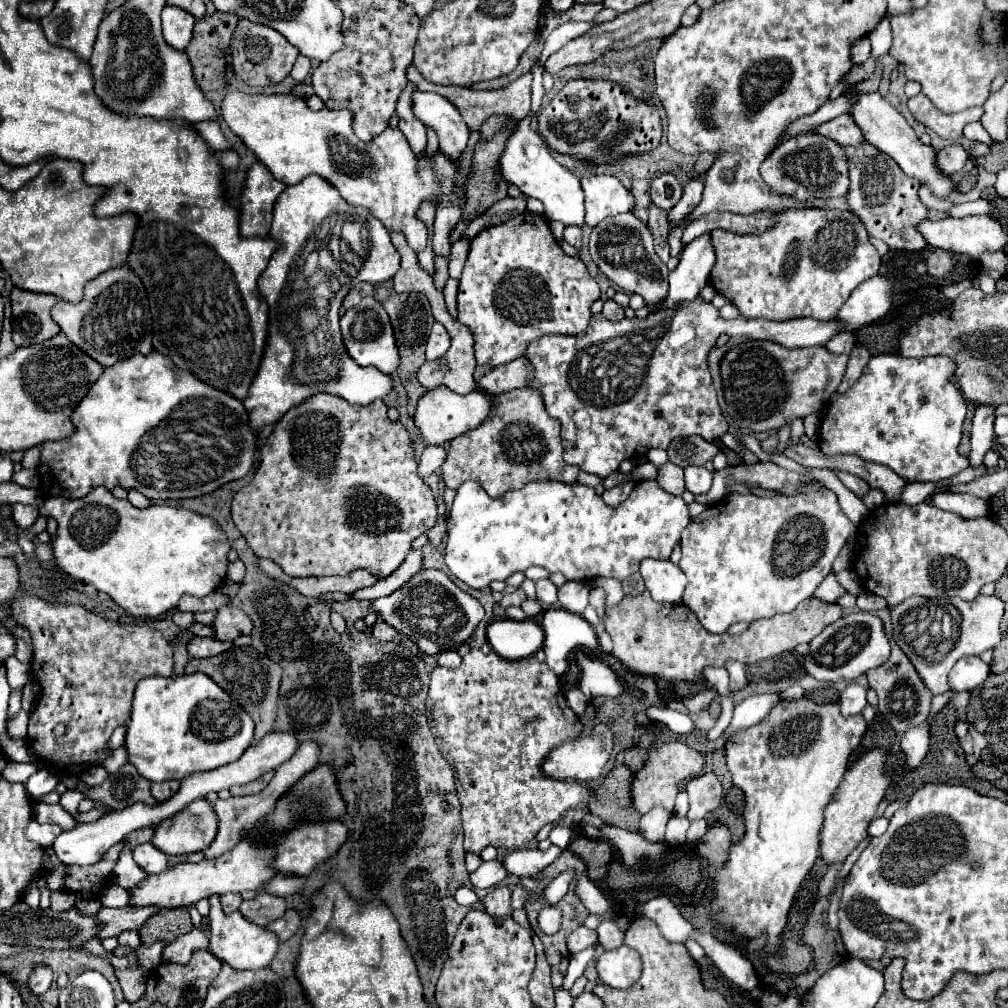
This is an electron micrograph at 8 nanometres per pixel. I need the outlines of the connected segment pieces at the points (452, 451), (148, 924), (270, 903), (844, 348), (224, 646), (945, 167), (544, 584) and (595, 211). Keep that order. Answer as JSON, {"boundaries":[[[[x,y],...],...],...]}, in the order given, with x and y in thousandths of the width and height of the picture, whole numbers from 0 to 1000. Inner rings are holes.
{"boundaries":[[[[514,385],[490,395],[488,411],[480,421],[456,435],[450,435],[438,460],[438,476],[452,486],[458,478],[470,476],[488,492],[498,492],[504,486],[516,486],[524,478],[536,474],[550,474],[556,478],[571,478],[575,464],[560,458],[556,419],[546,415],[536,389],[528,385]]],[[[163,901],[141,917],[141,937],[151,938],[155,933],[169,937],[171,933],[175,933],[175,929],[190,923],[192,917],[188,915],[185,901]]],[[[258,885],[252,893],[242,893],[238,899],[238,905],[248,915],[254,915],[256,919],[264,919],[276,911],[282,909],[286,903],[286,897],[278,889],[270,889],[266,885]]],[[[838,329],[823,337],[818,344],[827,351],[842,351],[848,341],[848,334],[845,330]]],[[[190,633],[187,639],[187,647],[190,653],[208,653],[214,649],[220,649],[230,643],[230,637],[218,637],[214,633]]],[[[942,143],[942,145],[935,147],[931,151],[931,157],[929,157],[931,167],[938,173],[952,171],[960,159],[962,159],[962,151],[954,143]]],[[[534,575],[532,577],[532,589],[534,589],[534,595],[536,597],[548,601],[554,595],[552,593],[552,587],[554,587],[554,583],[546,575]]],[[[579,175],[577,188],[581,192],[581,224],[585,226],[599,216],[629,208],[629,194],[609,175]]]]}

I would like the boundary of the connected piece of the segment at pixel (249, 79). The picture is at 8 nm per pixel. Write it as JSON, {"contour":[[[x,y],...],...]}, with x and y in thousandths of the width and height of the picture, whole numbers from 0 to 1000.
{"contour":[[[242,18],[236,22],[232,30],[228,42],[228,54],[230,54],[230,65],[234,75],[238,75],[246,85],[270,85],[280,81],[288,73],[298,52],[278,32],[266,26],[258,26],[254,22],[246,22]]]}

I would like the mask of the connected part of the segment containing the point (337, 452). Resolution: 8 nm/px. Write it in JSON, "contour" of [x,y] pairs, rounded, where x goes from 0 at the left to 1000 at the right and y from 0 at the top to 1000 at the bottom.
{"contour":[[[313,391],[306,395],[304,399],[290,403],[274,421],[272,429],[266,433],[264,440],[260,442],[258,450],[258,462],[252,468],[252,474],[234,488],[230,496],[230,516],[234,524],[244,534],[246,542],[252,546],[254,552],[272,556],[286,571],[302,573],[302,571],[345,571],[347,567],[361,563],[373,573],[387,571],[407,550],[409,538],[427,526],[433,518],[433,498],[427,482],[413,470],[415,458],[411,452],[411,446],[407,444],[407,433],[403,425],[397,419],[387,419],[383,413],[383,401],[381,399],[369,399],[365,403],[349,403],[339,395],[333,395],[329,391]]]}

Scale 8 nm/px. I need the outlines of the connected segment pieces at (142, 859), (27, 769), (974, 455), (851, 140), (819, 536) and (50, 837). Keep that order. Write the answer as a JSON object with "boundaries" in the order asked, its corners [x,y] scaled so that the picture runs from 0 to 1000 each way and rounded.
{"boundaries":[[[[151,837],[135,839],[133,843],[133,855],[145,863],[147,867],[161,867],[167,861],[167,849],[159,843],[155,843]]],[[[26,756],[26,758],[16,758],[16,760],[10,758],[10,762],[4,762],[2,770],[10,776],[26,776],[36,766],[38,766],[38,760],[34,760],[34,756]]],[[[972,401],[968,403],[968,411],[964,417],[964,429],[962,429],[962,438],[964,438],[964,448],[962,448],[962,460],[964,462],[972,462],[976,450],[984,444],[984,437],[986,437],[986,411],[988,403],[980,403],[980,401]]],[[[835,113],[823,121],[817,121],[808,131],[831,141],[833,145],[853,145],[859,141],[855,129],[849,125],[849,121],[845,121],[843,113]]],[[[825,486],[776,494],[752,494],[726,490],[712,502],[704,502],[687,514],[675,534],[675,563],[683,571],[679,599],[692,611],[702,627],[720,627],[730,617],[748,617],[770,607],[784,607],[796,595],[806,593],[815,575],[825,567],[825,558],[839,542],[849,522],[833,506]]],[[[32,813],[28,819],[26,819],[26,831],[40,837],[40,839],[52,839],[52,835],[56,833],[56,829],[62,825],[60,819],[56,817],[38,817],[36,813]]]]}

